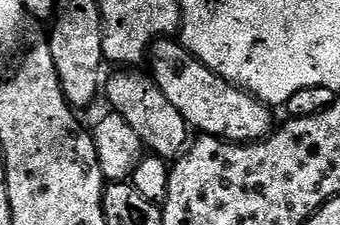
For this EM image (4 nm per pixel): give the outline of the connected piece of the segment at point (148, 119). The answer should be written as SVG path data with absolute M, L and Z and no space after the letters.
M122 69L117 72L104 83L104 97L112 105L111 110L130 125L151 154L156 154L165 161L175 160L189 144L188 123L178 113L178 109L167 101L149 74L142 74L138 69Z

